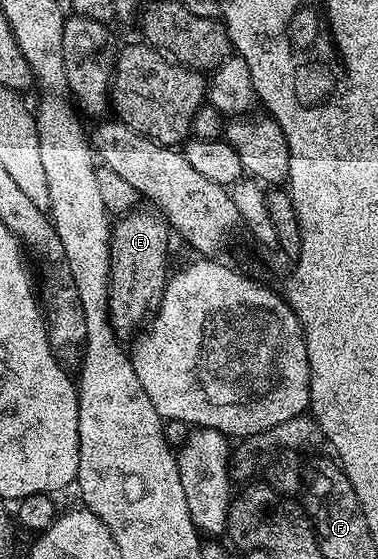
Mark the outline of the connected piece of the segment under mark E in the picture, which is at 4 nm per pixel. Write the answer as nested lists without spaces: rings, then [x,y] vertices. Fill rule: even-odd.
[[[137,208],[131,214],[117,217],[112,228],[110,244],[112,280],[108,283],[108,315],[112,321],[112,329],[120,336],[132,333],[135,335],[151,319],[160,307],[170,277],[170,269],[168,270],[170,227],[155,209],[147,209]]]

